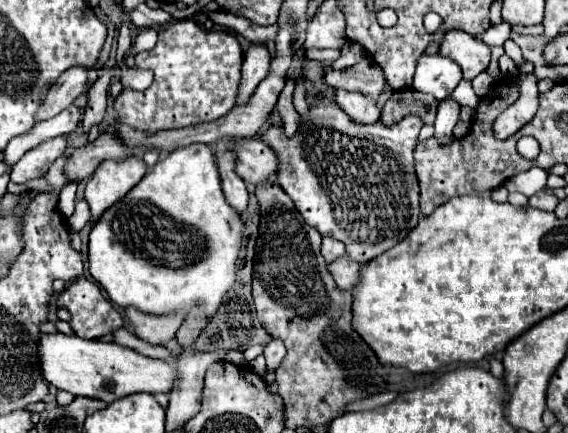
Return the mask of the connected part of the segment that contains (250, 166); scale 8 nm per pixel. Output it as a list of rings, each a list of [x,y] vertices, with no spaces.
[[[241,139],[237,143],[235,171],[245,183],[259,185],[273,181],[279,171],[277,153],[261,139]]]

